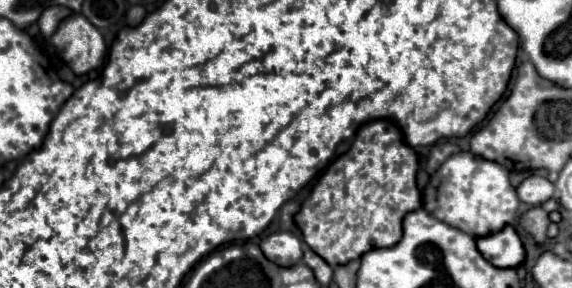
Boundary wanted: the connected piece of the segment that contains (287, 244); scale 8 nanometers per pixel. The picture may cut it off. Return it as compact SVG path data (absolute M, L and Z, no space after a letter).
M290 231L272 233L260 241L260 249L266 259L274 261L278 267L298 265L302 261L302 241Z

